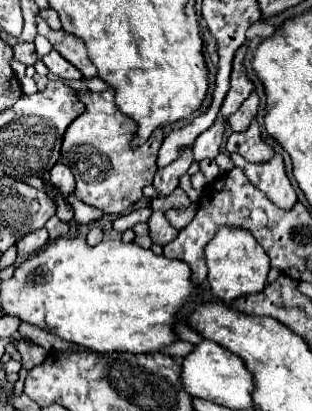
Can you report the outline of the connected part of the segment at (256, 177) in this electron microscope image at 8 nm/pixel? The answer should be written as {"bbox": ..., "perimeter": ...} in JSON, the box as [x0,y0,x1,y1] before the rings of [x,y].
{"bbox":[230,153,296,209],"perimeter":[[[232,153],[230,159],[234,161],[234,165],[242,167],[250,183],[258,187],[260,191],[264,191],[268,199],[272,199],[278,207],[290,209],[296,203],[296,191],[286,175],[284,159],[280,153],[276,153],[266,163],[250,163],[242,159],[242,155],[236,155],[236,153]]]}

